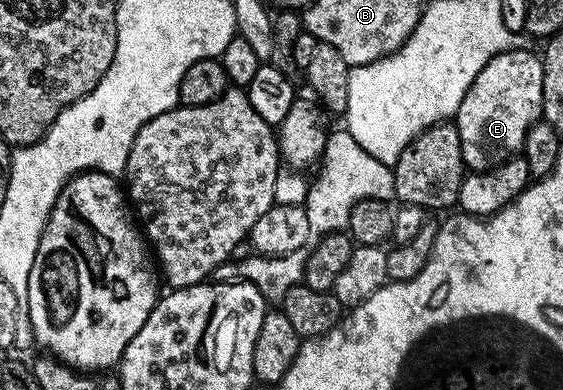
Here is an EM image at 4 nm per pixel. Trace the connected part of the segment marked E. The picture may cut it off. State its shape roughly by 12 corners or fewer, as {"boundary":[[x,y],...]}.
{"boundary":[[521,46],[476,74],[452,123],[467,169],[521,153],[542,114]]}

